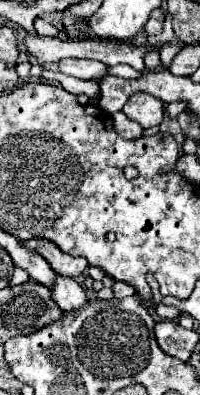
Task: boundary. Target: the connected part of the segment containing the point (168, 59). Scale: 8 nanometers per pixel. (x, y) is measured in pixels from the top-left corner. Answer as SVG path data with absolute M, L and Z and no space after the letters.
M173 39L160 48L160 59L165 67L169 67L175 55L183 48L184 44Z

